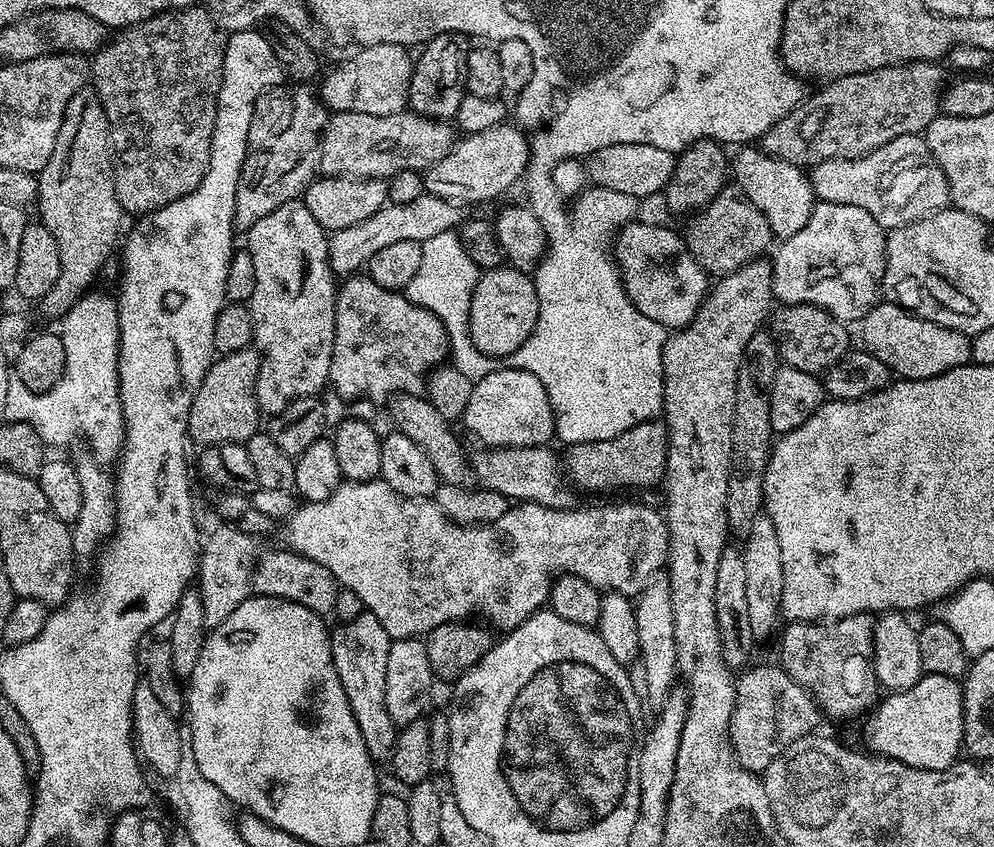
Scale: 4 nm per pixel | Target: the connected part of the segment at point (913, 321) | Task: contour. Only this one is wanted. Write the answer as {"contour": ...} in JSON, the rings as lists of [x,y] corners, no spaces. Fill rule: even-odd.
{"contour":[[[880,302],[862,320],[863,347],[874,354],[897,377],[906,380],[925,380],[941,376],[946,370],[969,363],[972,358],[972,341],[969,333],[946,326],[938,326],[926,318],[907,312],[899,304]]]}

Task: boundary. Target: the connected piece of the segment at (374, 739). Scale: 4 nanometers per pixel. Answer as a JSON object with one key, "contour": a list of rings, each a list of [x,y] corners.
{"contour":[[[367,610],[358,618],[343,621],[339,627],[337,632],[335,629],[331,633],[330,639],[342,690],[346,690],[358,730],[362,730],[362,742],[366,742],[366,750],[372,755],[373,761],[387,761],[392,755],[398,731],[398,726],[390,718],[390,710],[386,710],[386,658],[390,654],[390,638],[382,622],[378,622],[378,618],[374,618]]]}

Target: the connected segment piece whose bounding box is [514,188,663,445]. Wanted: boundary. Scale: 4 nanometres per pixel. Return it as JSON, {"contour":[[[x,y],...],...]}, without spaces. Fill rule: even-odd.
{"contour":[[[600,188],[600,201],[597,204],[580,204],[577,206],[572,228],[576,231],[577,244],[560,244],[547,253],[545,259],[540,261],[538,269],[538,287],[540,289],[540,317],[532,331],[532,339],[524,343],[523,348],[519,348],[514,357],[515,367],[525,368],[530,374],[534,374],[548,388],[548,397],[552,399],[554,411],[556,413],[556,436],[562,438],[563,443],[581,444],[582,442],[598,442],[606,436],[616,436],[621,431],[630,430],[642,422],[653,419],[654,414],[659,413],[662,408],[662,329],[659,324],[652,323],[650,318],[642,314],[634,306],[634,302],[628,299],[623,284],[620,283],[620,269],[616,267],[616,262],[611,251],[604,252],[604,235],[608,228],[611,233],[617,233],[626,224],[633,223],[637,219],[635,196],[621,196],[620,193],[609,188]]]}

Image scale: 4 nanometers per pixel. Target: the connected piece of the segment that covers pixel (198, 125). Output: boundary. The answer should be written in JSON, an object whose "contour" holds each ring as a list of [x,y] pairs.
{"contour":[[[207,7],[173,8],[117,31],[90,60],[90,84],[106,110],[116,181],[114,190],[125,213],[147,214],[170,206],[202,182],[210,166],[216,99],[224,73],[228,36]]]}

